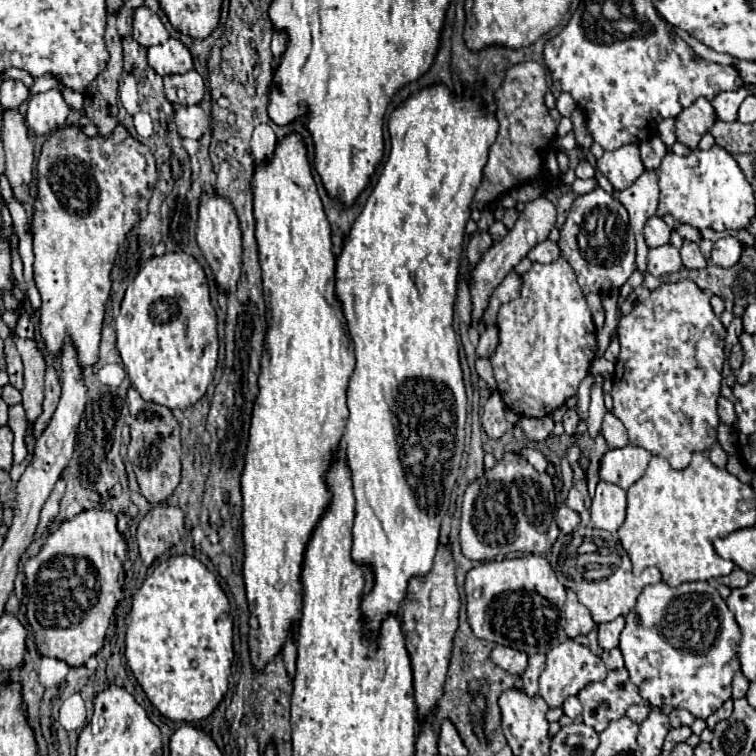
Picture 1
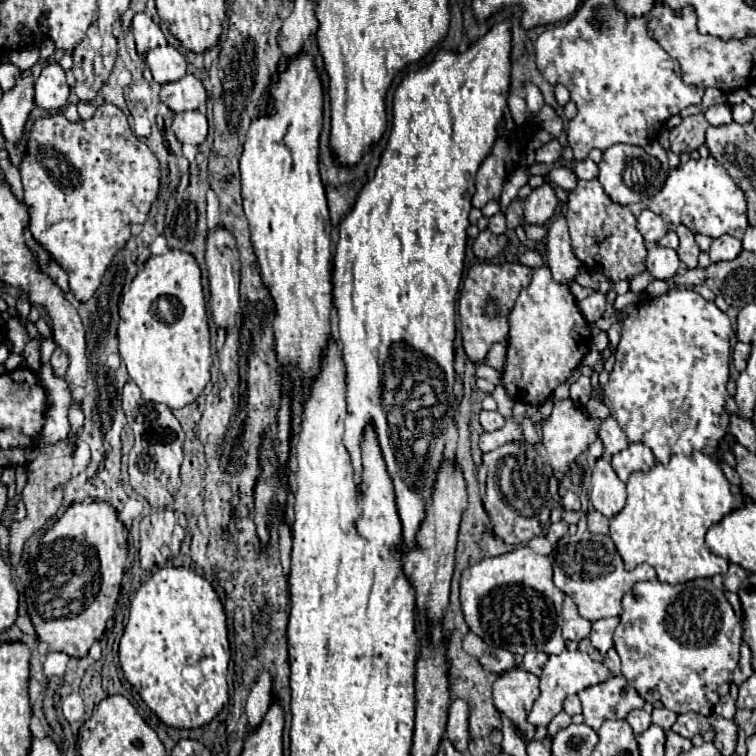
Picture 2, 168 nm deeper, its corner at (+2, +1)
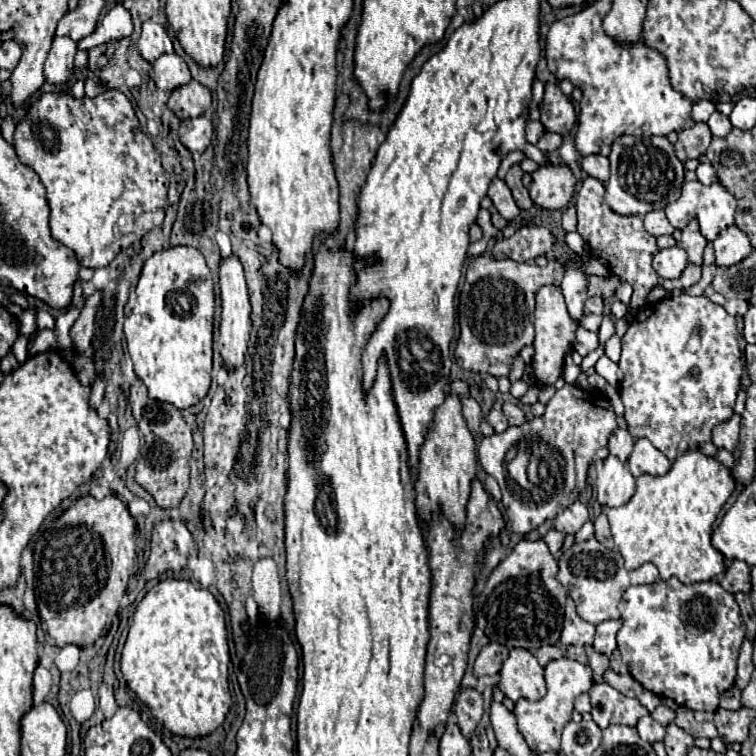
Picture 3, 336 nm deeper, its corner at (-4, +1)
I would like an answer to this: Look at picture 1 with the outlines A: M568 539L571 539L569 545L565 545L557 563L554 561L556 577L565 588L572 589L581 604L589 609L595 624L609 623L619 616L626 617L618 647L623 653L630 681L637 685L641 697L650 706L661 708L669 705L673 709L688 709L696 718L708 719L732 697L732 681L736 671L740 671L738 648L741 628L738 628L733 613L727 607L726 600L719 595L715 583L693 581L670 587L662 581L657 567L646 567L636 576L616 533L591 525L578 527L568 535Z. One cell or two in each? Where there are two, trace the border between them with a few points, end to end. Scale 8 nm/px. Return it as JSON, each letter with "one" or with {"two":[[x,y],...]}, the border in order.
{"A":{"two":[[661,581],[649,584],[638,595],[636,602],[626,616]]}}

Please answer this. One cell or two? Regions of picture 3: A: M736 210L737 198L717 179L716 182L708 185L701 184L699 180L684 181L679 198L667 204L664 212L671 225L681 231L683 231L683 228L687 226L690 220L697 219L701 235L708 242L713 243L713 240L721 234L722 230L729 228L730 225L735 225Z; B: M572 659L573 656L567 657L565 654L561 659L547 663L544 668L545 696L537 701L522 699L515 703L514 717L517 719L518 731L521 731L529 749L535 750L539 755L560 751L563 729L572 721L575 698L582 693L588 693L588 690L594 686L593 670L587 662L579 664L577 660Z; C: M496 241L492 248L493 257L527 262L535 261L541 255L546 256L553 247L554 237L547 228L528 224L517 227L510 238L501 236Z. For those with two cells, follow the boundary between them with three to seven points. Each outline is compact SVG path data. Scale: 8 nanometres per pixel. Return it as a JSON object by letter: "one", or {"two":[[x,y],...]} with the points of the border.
{"A":"one","B":"one","C":"one"}

